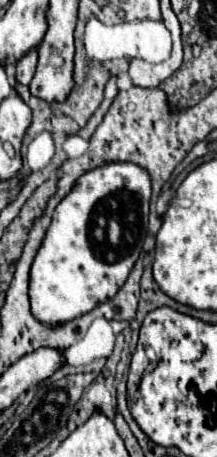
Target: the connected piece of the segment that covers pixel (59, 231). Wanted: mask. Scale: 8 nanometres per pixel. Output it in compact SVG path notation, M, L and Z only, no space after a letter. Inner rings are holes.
M110 161L86 171L76 179L72 191L56 205L52 223L42 239L42 245L30 269L28 299L30 313L34 315L34 319L38 319L46 327L56 327L92 311L96 305L112 299L118 293L142 251L142 241L148 231L146 203L150 201L150 189L150 173L132 161ZM130 193L140 193L142 197L138 209L134 211L130 211Z

